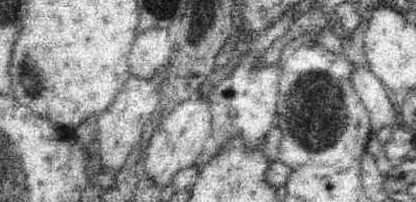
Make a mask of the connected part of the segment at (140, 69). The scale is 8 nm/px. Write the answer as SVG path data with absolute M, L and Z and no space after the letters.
M154 27L135 34L128 63L130 73L140 79L147 79L164 70L169 64L172 44L168 41L166 29Z

